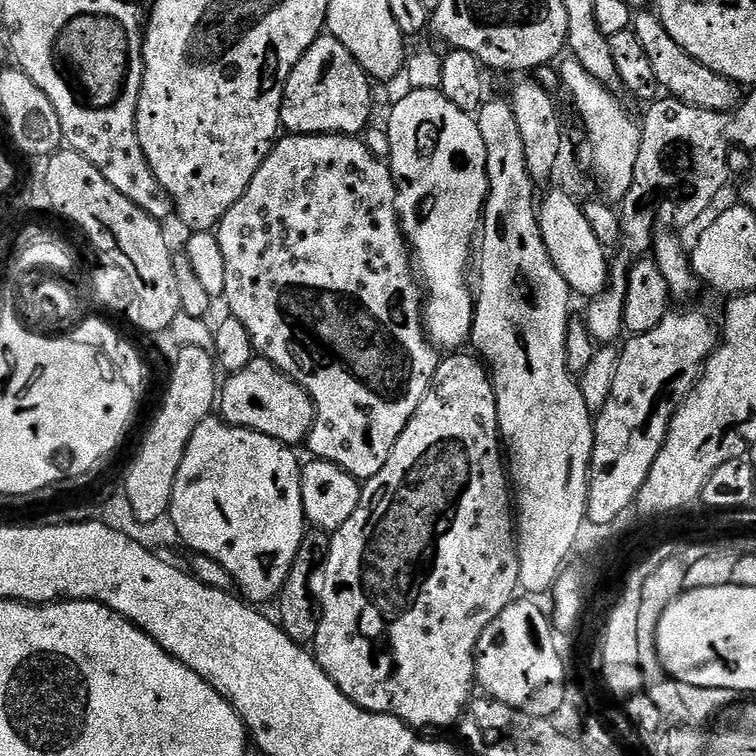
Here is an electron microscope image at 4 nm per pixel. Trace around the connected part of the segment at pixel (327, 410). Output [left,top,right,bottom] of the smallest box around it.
[214,135,442,482]

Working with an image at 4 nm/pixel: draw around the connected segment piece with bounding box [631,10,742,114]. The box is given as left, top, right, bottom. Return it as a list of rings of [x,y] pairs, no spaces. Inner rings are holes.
[[[640,10],[632,17],[631,30],[638,34],[638,42],[646,49],[646,58],[650,58],[650,66],[654,69],[654,78],[658,78],[661,89],[671,99],[681,100],[690,106],[705,108],[711,112],[731,113],[742,100],[741,85],[735,84],[730,78],[702,66],[666,30],[666,26],[661,22],[659,15],[652,10]]]

